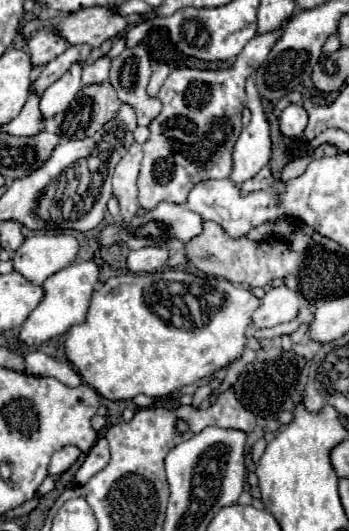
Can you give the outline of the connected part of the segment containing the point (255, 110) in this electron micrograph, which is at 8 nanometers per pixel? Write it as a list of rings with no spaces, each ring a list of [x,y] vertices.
[[[251,78],[246,82],[246,97],[248,97],[248,109],[252,111],[252,121],[248,127],[242,129],[234,151],[232,151],[232,173],[230,181],[236,185],[242,185],[250,177],[254,177],[264,165],[270,161],[270,125],[264,117],[264,109],[260,103],[260,97],[256,97],[256,87]]]

